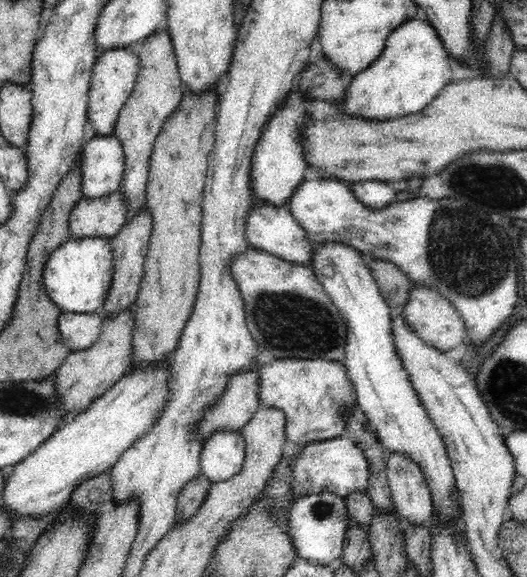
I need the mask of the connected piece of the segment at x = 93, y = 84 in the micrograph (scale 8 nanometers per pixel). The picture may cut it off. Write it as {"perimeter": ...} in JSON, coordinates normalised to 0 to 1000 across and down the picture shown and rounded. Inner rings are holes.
{"perimeter":[[[241,83],[197,87],[178,109],[167,165],[167,225],[173,234],[205,236],[218,224],[226,192],[247,168],[264,125],[264,99]]]}

